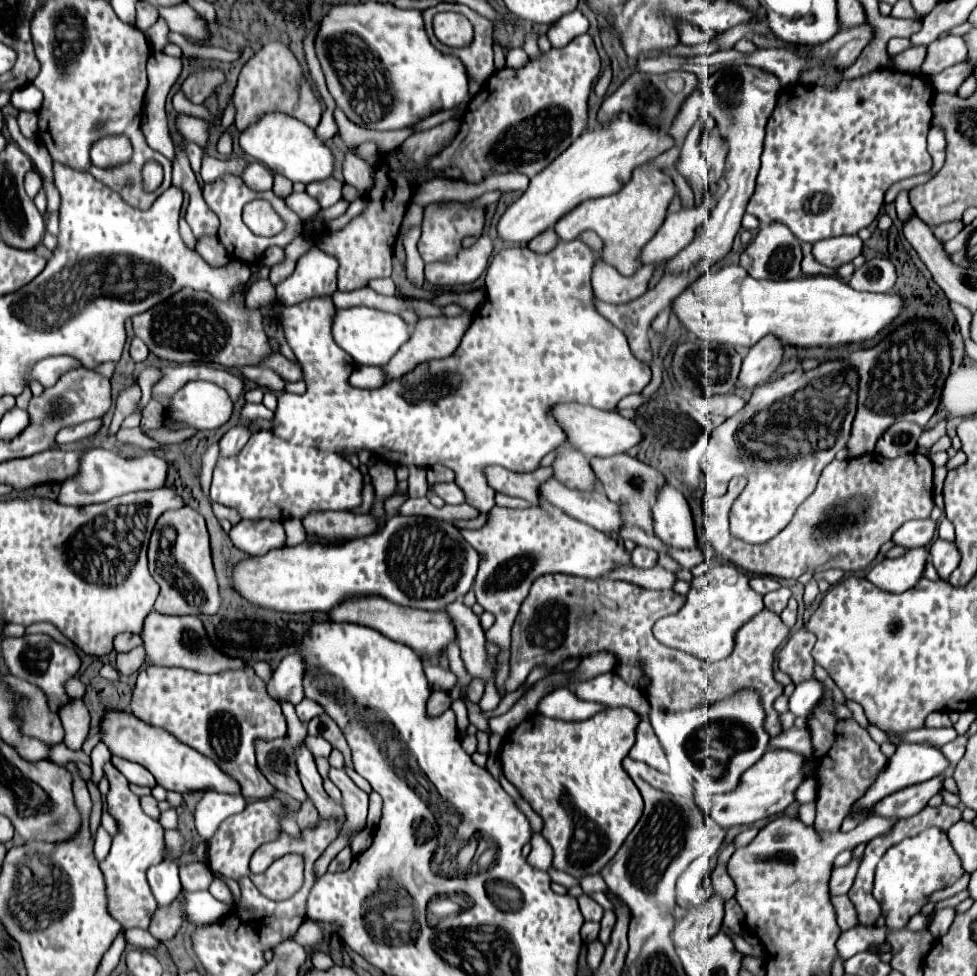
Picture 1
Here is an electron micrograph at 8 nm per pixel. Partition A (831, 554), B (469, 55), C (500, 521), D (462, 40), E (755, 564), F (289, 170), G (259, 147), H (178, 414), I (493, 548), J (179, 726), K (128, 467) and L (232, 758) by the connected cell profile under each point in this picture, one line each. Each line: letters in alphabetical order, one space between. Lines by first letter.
A E
B
C I
D
F G
H
J L
K

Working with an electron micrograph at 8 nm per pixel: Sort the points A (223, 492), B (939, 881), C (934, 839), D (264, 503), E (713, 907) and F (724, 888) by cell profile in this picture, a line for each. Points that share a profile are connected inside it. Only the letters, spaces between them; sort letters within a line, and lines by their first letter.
A D
B C
E
F

